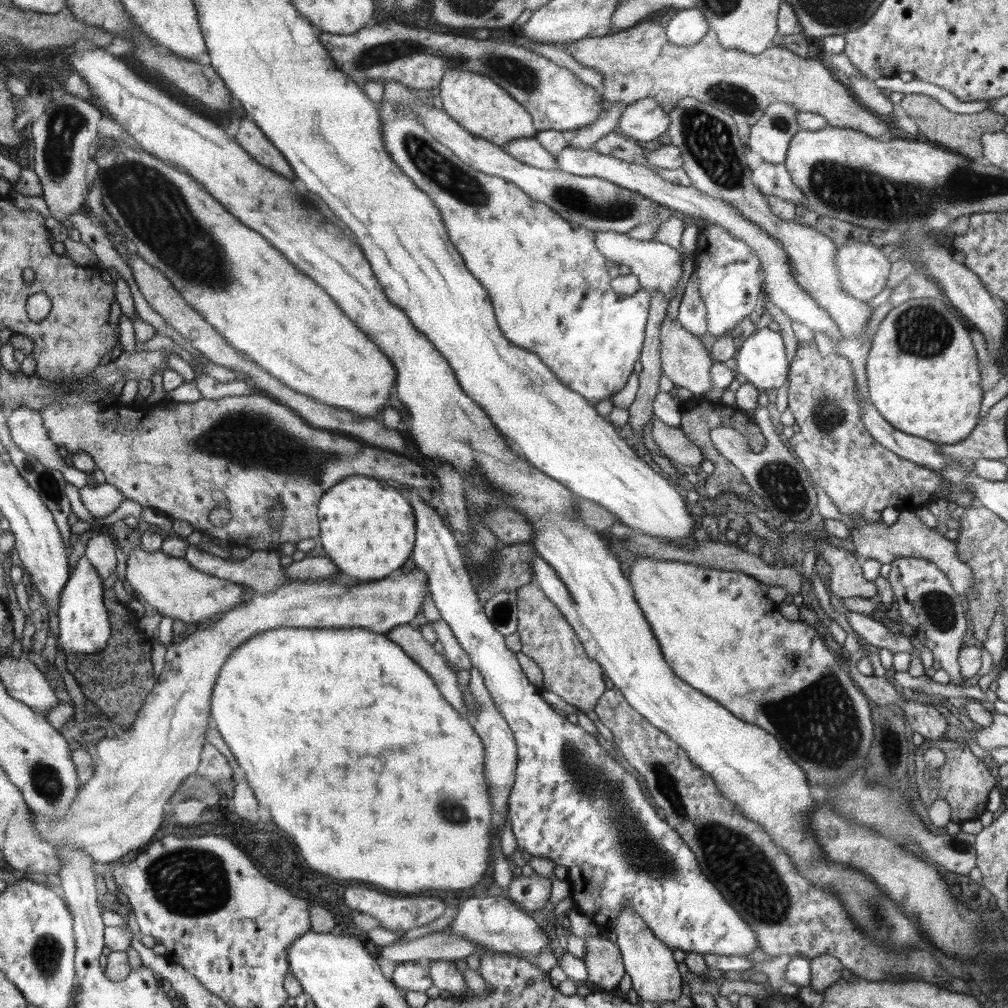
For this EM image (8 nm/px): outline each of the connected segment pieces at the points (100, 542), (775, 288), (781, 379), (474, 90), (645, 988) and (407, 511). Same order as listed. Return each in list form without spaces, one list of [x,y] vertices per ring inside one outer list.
[[[111,533],[93,535],[88,540],[84,556],[90,560],[98,572],[98,578],[105,581],[112,573],[116,573],[118,550],[113,544]]]
[[[567,146],[556,155],[556,162],[558,162],[558,169],[562,170],[562,172],[568,172],[568,174],[574,174],[575,176],[596,176],[597,178],[608,180],[622,188],[639,192],[660,205],[668,206],[672,211],[680,210],[684,214],[690,214],[692,220],[702,219],[707,224],[714,223],[722,226],[722,228],[726,228],[726,232],[730,232],[734,238],[742,240],[744,244],[748,244],[756,252],[758,260],[760,260],[760,266],[764,268],[764,276],[766,276],[764,277],[764,282],[766,282],[768,300],[774,306],[780,308],[794,323],[802,322],[810,330],[826,334],[829,340],[840,342],[844,338],[840,327],[834,323],[830,313],[824,307],[820,307],[818,301],[794,279],[792,269],[790,269],[790,261],[788,261],[786,249],[782,247],[782,243],[768,235],[754,221],[750,221],[750,219],[742,216],[740,211],[734,210],[730,203],[708,196],[693,186],[685,187],[673,184],[661,178],[650,167],[626,162],[626,160],[612,157],[612,155],[600,154],[596,149]]]
[[[769,327],[753,331],[747,338],[738,340],[737,352],[734,356],[738,362],[736,372],[740,379],[752,384],[760,391],[779,390],[786,382],[789,373],[788,356],[782,335]]]
[[[458,68],[450,69],[444,73],[437,87],[440,88],[438,94],[443,109],[470,134],[485,138],[502,148],[506,148],[511,140],[537,135],[530,113],[489,76]]]
[[[627,906],[621,908],[614,927],[626,974],[632,979],[632,988],[640,995],[640,999],[659,1004],[665,1000],[676,1002],[686,987],[681,980],[681,966],[674,961],[673,950],[658,940],[646,922]]]
[[[350,475],[327,490],[318,504],[318,545],[324,547],[330,560],[344,574],[362,582],[377,581],[398,573],[415,543],[412,506],[396,487],[390,488],[384,482],[376,477]]]

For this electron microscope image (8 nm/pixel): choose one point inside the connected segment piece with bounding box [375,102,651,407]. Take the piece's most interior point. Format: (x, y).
(551, 293)

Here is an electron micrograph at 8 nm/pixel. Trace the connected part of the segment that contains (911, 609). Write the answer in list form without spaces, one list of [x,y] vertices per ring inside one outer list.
[[[896,557],[890,563],[890,566],[888,582],[892,587],[893,596],[896,597],[896,604],[899,606],[902,620],[914,628],[914,638],[932,651],[933,658],[940,662],[940,668],[948,673],[952,683],[963,686],[964,677],[960,672],[958,654],[962,649],[962,643],[964,643],[964,636],[968,628],[967,609],[969,605],[967,599],[954,591],[948,577],[932,561],[914,557]]]

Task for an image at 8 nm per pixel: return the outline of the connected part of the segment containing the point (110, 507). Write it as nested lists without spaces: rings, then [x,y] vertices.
[[[108,483],[86,485],[79,488],[79,493],[82,503],[96,519],[111,515],[126,498],[115,486]]]

